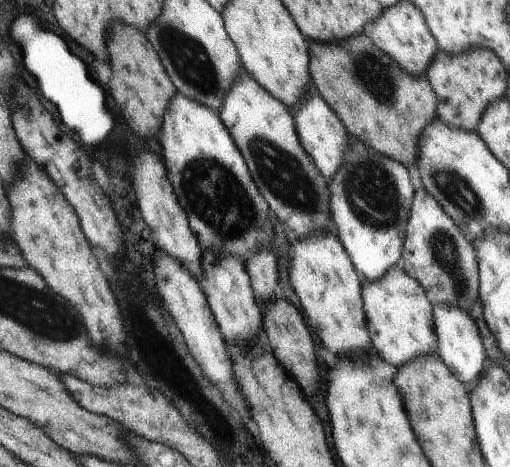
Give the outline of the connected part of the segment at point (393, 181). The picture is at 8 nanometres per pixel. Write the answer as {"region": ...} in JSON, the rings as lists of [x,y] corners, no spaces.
{"region":[[[351,136],[350,141],[342,167],[328,180],[332,217],[336,236],[343,242],[355,269],[364,274],[364,281],[374,281],[400,264],[415,190],[404,164],[369,148],[358,138]]]}

